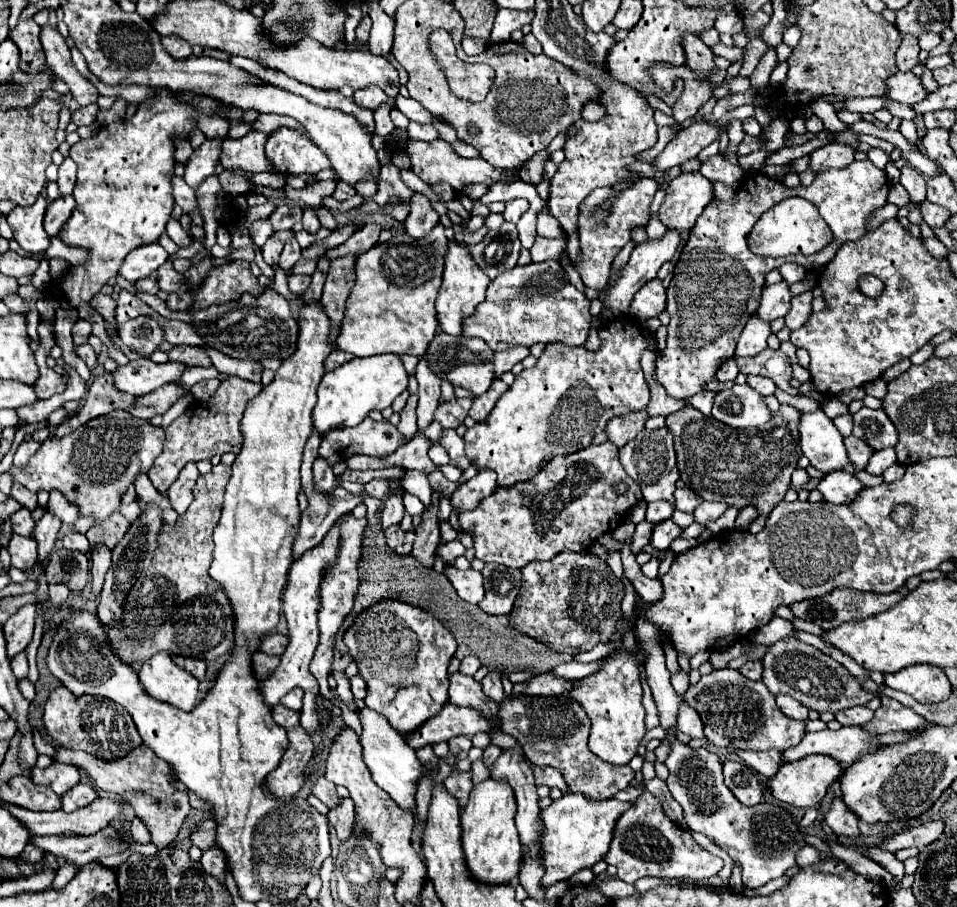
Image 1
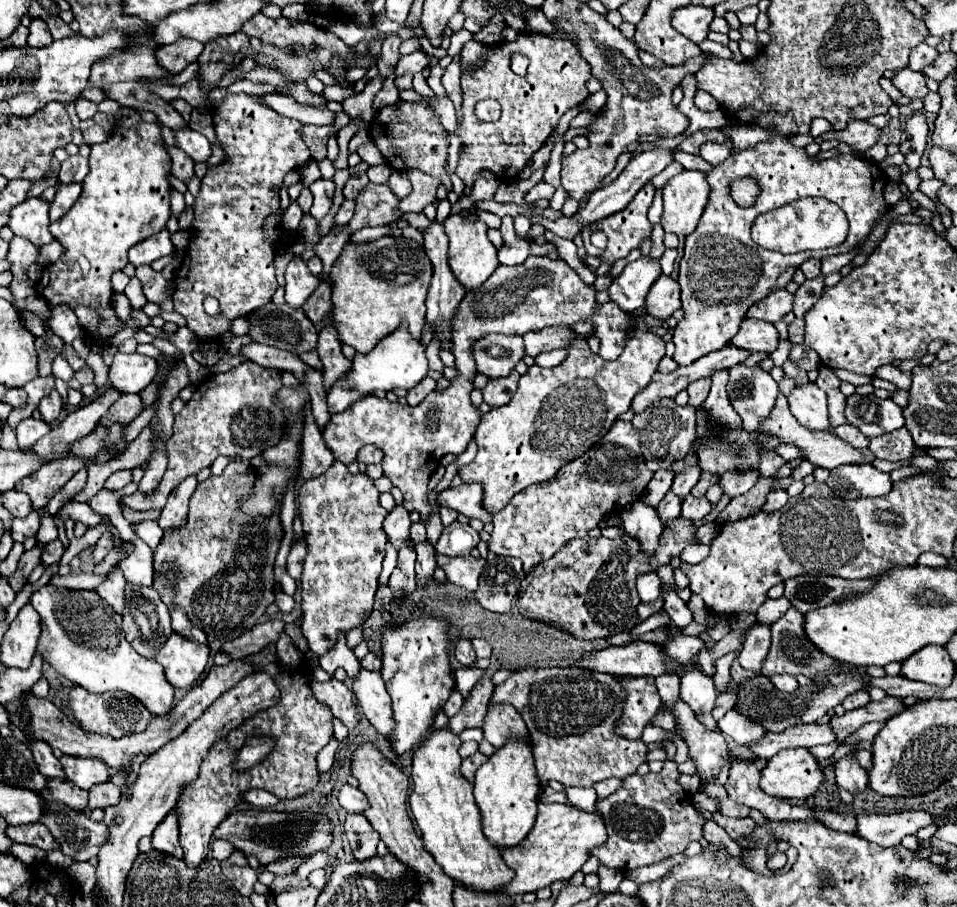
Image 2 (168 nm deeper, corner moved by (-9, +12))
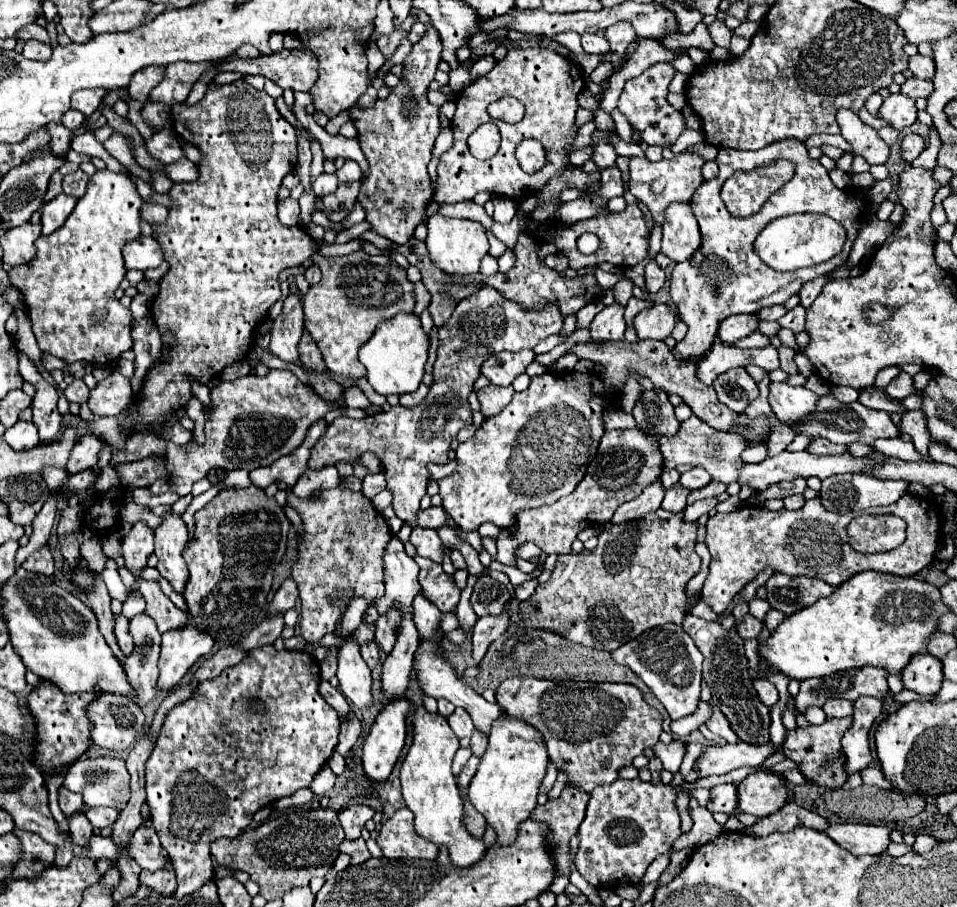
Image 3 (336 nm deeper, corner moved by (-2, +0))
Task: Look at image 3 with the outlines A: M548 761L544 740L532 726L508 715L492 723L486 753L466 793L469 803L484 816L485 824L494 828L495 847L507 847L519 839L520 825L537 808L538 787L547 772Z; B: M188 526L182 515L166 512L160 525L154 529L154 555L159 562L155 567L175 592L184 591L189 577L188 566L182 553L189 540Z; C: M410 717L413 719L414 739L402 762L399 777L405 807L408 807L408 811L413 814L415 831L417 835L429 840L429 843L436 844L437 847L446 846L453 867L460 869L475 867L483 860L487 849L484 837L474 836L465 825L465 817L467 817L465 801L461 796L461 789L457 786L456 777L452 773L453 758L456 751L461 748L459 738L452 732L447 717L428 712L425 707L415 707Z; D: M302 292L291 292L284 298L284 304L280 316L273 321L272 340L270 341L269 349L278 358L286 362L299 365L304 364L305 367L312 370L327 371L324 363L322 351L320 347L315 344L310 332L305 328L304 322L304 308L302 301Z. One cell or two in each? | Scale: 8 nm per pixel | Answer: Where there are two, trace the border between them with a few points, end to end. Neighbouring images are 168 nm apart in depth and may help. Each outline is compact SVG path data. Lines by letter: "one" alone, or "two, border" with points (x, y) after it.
A: one
B: one
C: one
D: two, border (304, 326), (297, 343), (298, 360), (300, 362)

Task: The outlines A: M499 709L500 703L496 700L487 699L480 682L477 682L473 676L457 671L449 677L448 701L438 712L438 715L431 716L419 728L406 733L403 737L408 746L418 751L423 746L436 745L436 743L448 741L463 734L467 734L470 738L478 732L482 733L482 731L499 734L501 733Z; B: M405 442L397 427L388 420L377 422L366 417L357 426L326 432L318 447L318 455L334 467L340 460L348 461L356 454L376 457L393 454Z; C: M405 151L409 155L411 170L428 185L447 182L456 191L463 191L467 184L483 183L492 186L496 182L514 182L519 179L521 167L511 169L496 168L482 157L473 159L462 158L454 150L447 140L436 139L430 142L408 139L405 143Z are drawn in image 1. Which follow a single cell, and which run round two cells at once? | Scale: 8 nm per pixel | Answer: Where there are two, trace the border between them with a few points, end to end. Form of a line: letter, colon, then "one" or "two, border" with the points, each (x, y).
A: two, border (447, 703), (474, 707), (488, 722), (489, 731)
B: one
C: one

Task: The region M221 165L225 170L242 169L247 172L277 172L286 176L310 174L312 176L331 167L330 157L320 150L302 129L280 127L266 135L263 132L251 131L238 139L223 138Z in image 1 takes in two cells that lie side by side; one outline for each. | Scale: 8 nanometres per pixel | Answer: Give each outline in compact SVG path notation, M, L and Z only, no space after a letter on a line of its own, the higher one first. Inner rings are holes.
M280 127L267 135L265 154L273 172L286 176L312 176L331 167L330 157L302 129Z
M251 131L238 139L223 138L221 165L225 170L242 169L247 172L273 172L265 154L267 135Z

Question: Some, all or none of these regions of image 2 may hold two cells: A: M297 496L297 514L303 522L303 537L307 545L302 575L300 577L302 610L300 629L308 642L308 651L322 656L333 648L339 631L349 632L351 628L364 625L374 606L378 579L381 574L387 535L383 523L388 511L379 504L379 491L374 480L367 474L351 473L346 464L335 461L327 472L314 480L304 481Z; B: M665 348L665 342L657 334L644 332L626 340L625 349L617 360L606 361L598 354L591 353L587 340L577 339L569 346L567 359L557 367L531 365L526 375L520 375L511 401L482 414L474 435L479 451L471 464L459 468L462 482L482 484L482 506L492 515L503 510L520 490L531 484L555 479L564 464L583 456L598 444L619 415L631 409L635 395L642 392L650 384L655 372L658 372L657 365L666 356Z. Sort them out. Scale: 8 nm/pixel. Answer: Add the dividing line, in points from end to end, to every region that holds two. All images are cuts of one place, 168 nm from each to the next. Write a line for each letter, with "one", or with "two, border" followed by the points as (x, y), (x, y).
A: one
B: one

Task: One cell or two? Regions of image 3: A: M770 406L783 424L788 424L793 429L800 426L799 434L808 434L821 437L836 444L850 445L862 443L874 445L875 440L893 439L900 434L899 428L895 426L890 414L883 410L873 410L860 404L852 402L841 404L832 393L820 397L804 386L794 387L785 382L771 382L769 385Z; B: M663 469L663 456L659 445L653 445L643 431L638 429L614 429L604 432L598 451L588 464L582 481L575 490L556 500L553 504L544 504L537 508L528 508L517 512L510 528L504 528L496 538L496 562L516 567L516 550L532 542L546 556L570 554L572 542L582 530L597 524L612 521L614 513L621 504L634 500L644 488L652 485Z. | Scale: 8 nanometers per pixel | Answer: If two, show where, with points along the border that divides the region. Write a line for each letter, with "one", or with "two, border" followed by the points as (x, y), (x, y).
A: two, border (821, 397), (818, 400), (815, 411), (800, 426)
B: one

